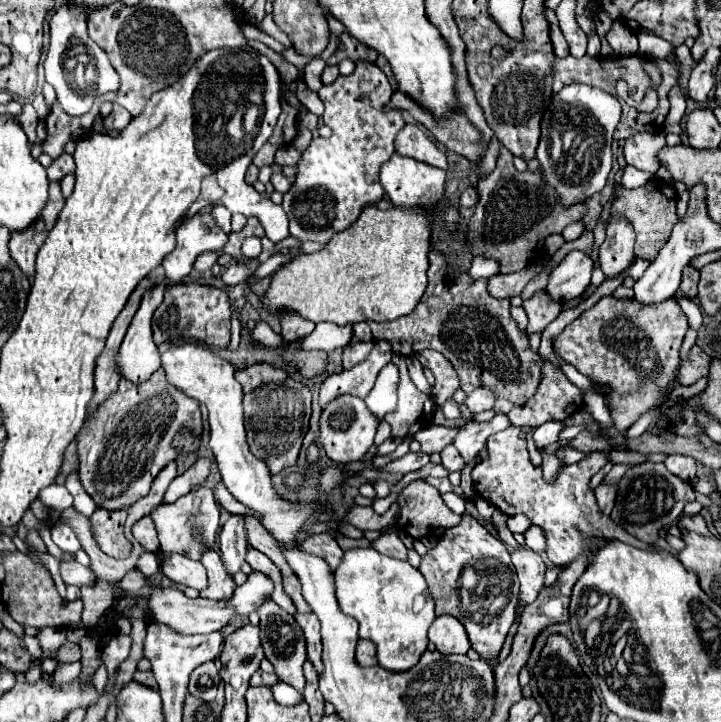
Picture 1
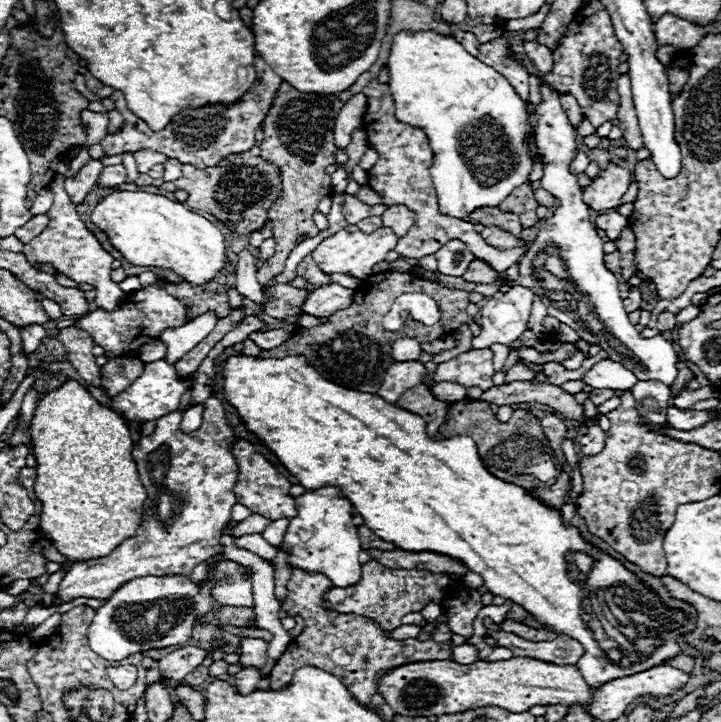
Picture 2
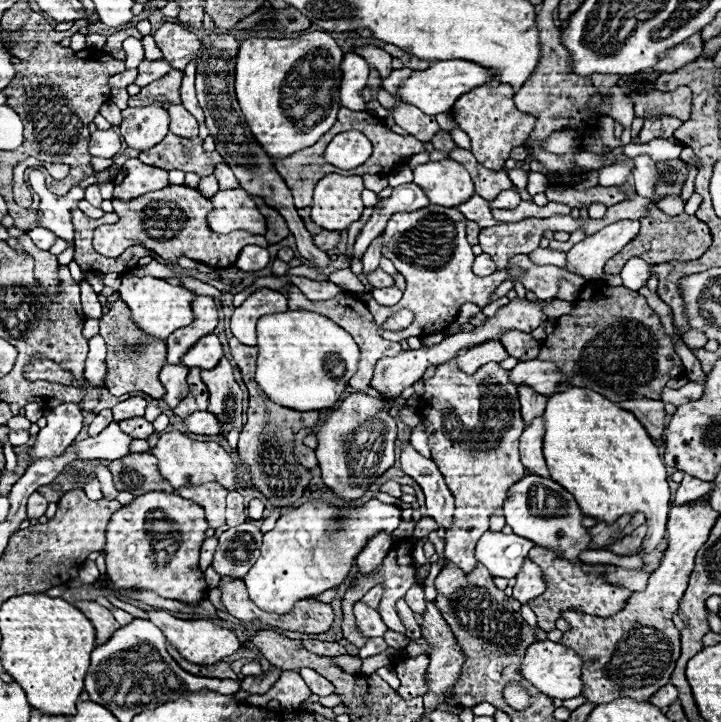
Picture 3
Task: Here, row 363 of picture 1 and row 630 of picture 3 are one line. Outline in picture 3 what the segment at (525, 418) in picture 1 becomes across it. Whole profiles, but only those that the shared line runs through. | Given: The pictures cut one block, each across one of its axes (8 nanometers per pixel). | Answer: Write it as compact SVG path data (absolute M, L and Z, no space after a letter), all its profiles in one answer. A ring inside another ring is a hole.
M532 548L532 552L528 554L528 558L538 564L542 568L542 578L546 582L546 592L534 600L530 600L530 608L536 614L538 620L538 628L542 628L544 632L554 630L554 620L558 620L562 610L568 608L576 608L580 612L592 614L592 616L602 616L608 618L612 614L616 614L620 608L624 608L630 592L624 588L612 588L612 584L604 584L604 580L600 580L600 576L596 576L596 572L600 572L600 564L598 566L574 566L568 564L568 560L560 560L560 556L548 548Z

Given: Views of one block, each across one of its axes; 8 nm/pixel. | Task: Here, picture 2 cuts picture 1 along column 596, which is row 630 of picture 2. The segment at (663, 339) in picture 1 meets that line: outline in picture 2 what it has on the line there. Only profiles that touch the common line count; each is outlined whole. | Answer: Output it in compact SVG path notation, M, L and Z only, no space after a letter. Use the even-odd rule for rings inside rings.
M292 570L292 576L286 588L288 588L288 596L282 604L282 610L286 610L288 616L302 616L304 630L300 636L292 638L284 654L278 658L278 664L272 668L268 676L272 690L280 690L288 686L298 668L316 666L326 672L332 672L348 688L348 692L352 692L352 696L360 704L370 704L370 698L378 692L378 682L388 670L398 668L402 664L412 664L412 662L452 658L448 644L436 644L434 640L422 642L418 638L394 640L386 636L380 624L372 618L342 614L326 608L324 592L332 588L332 582L320 572Z

